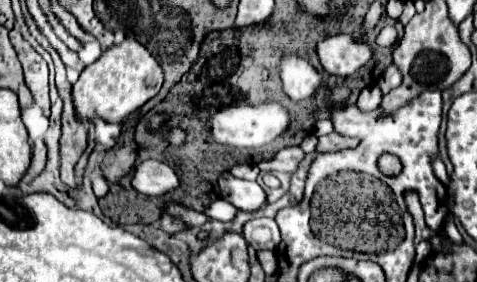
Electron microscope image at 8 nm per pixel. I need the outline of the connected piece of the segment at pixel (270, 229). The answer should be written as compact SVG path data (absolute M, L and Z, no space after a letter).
M254 218L246 222L242 236L254 250L276 250L280 244L280 230L272 218Z

